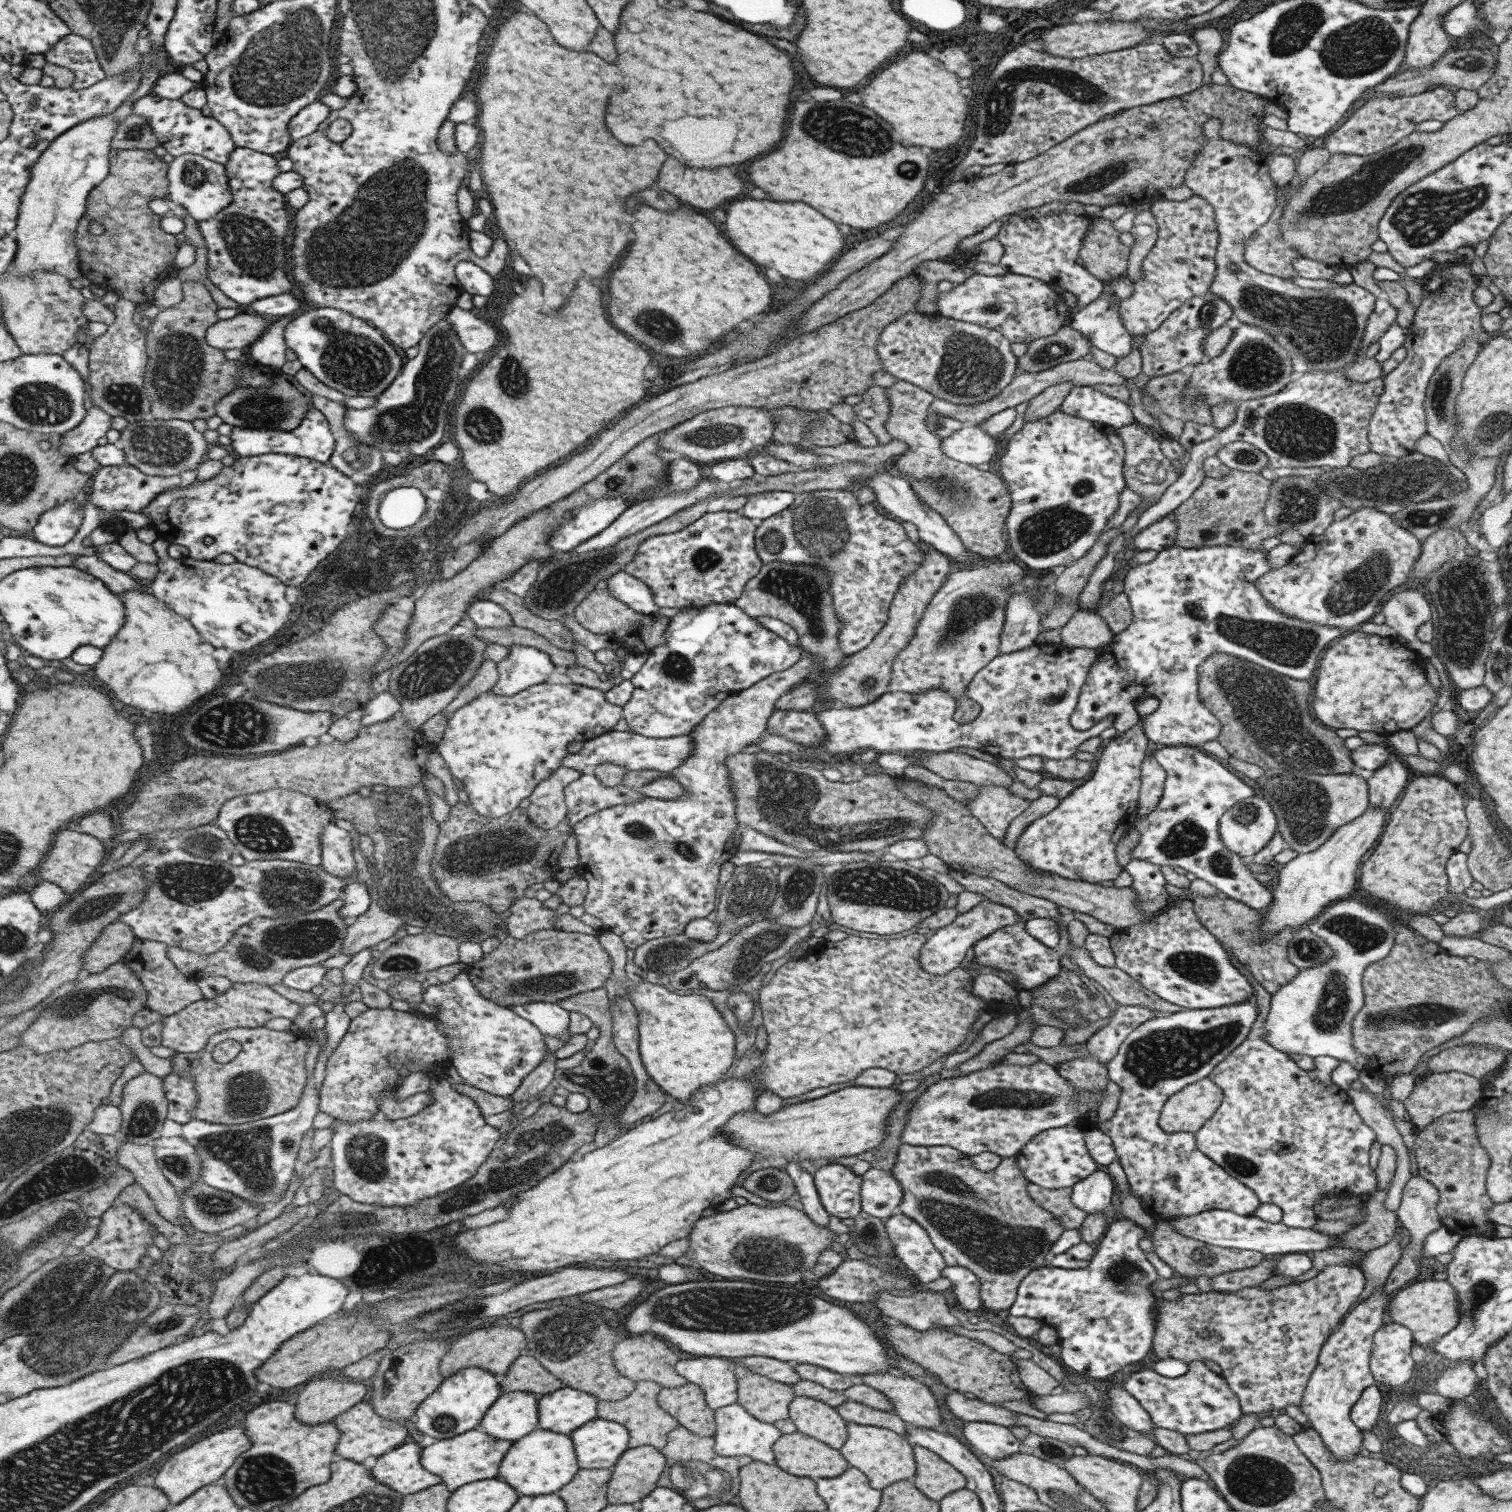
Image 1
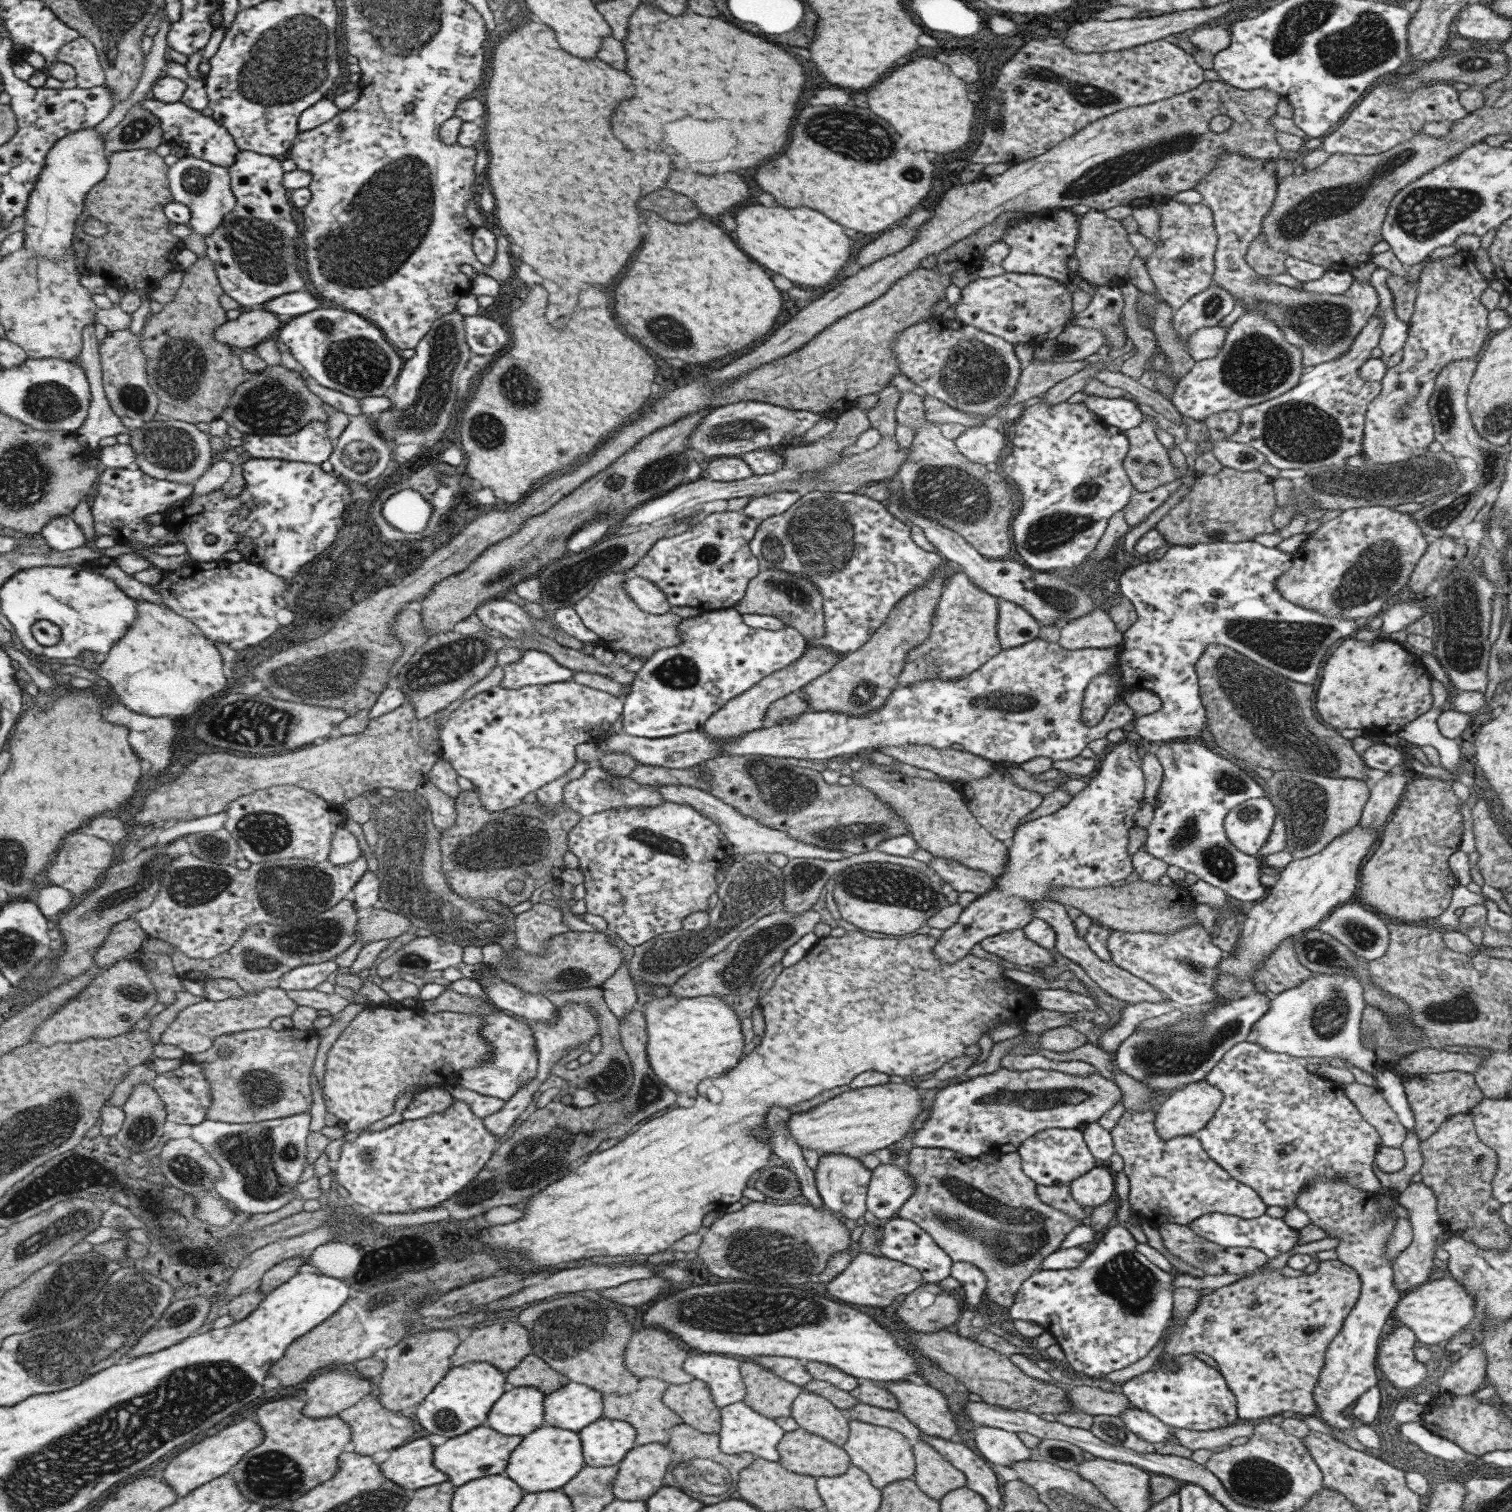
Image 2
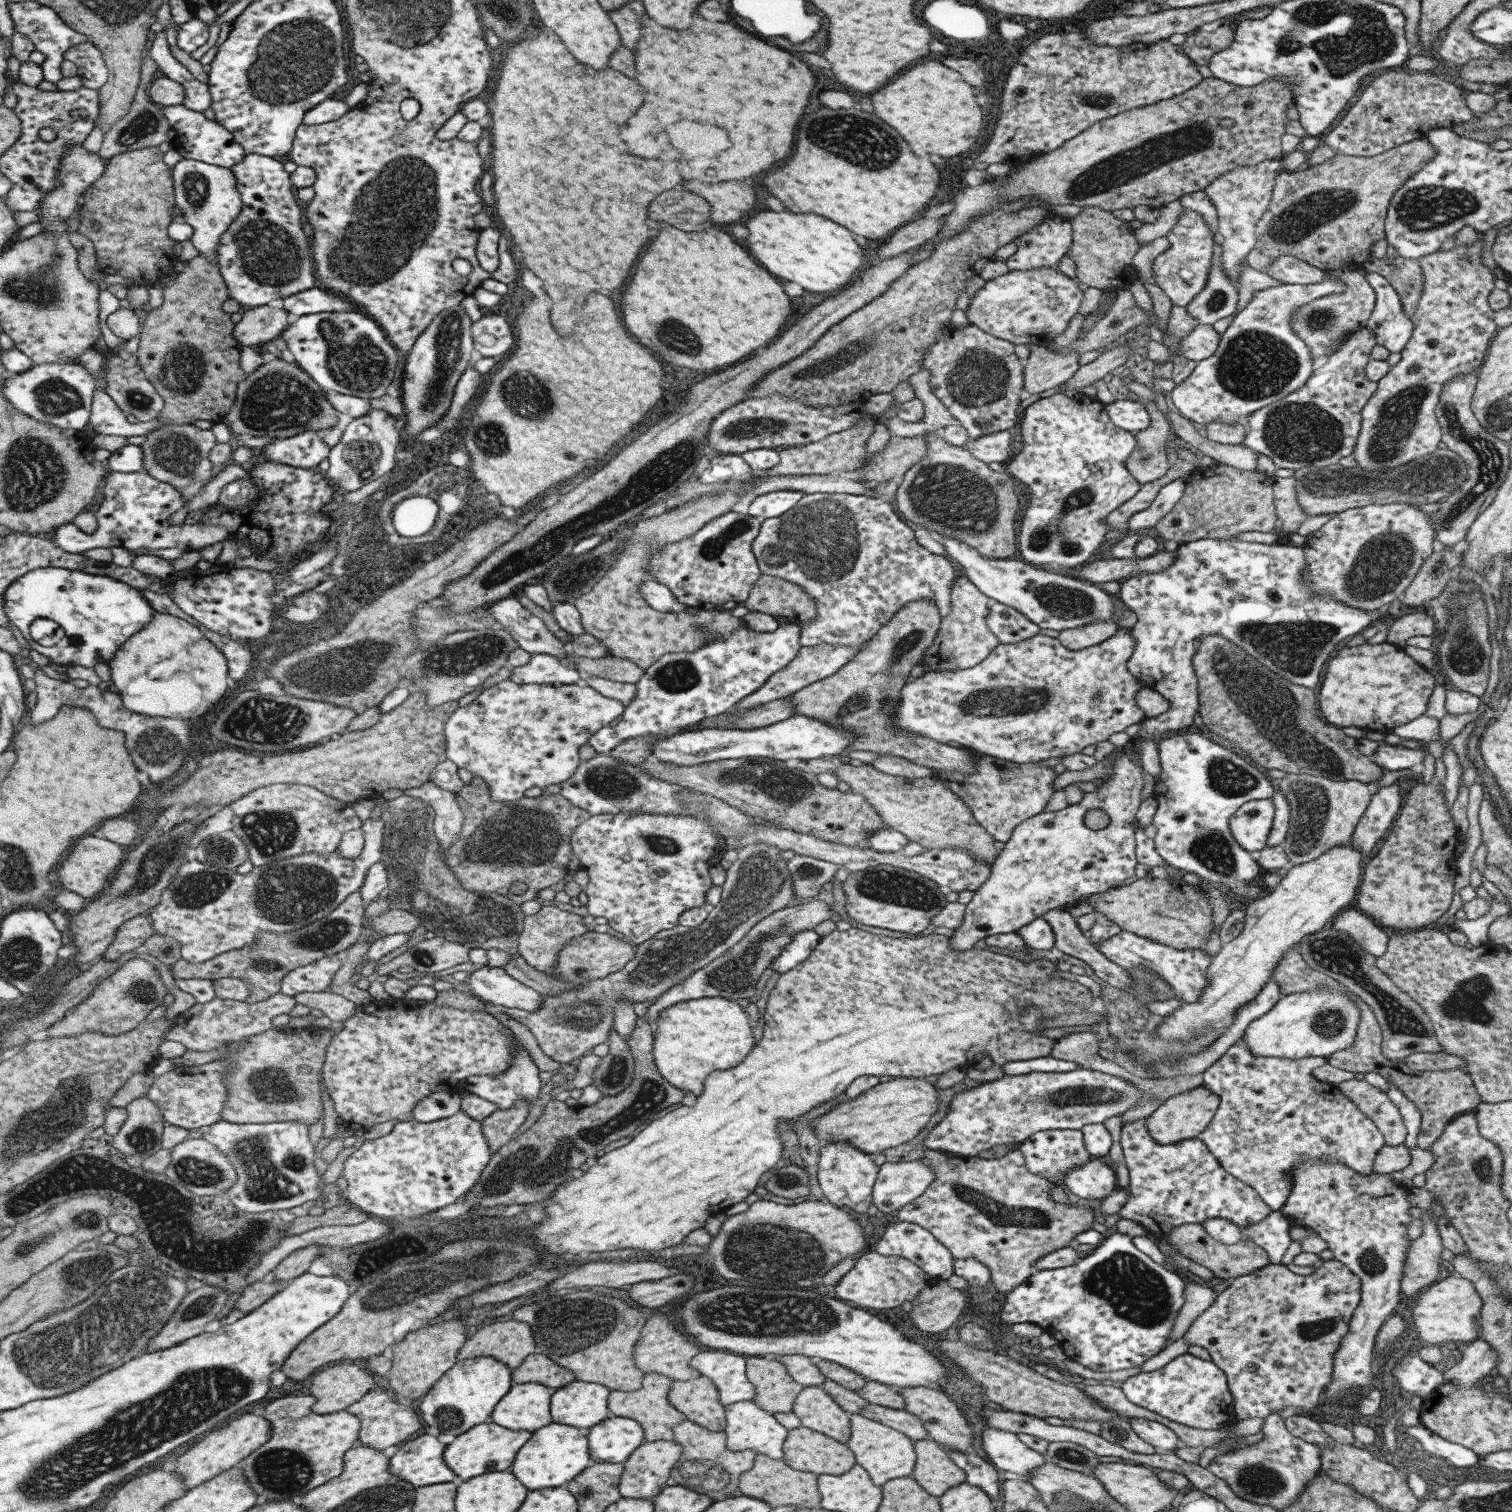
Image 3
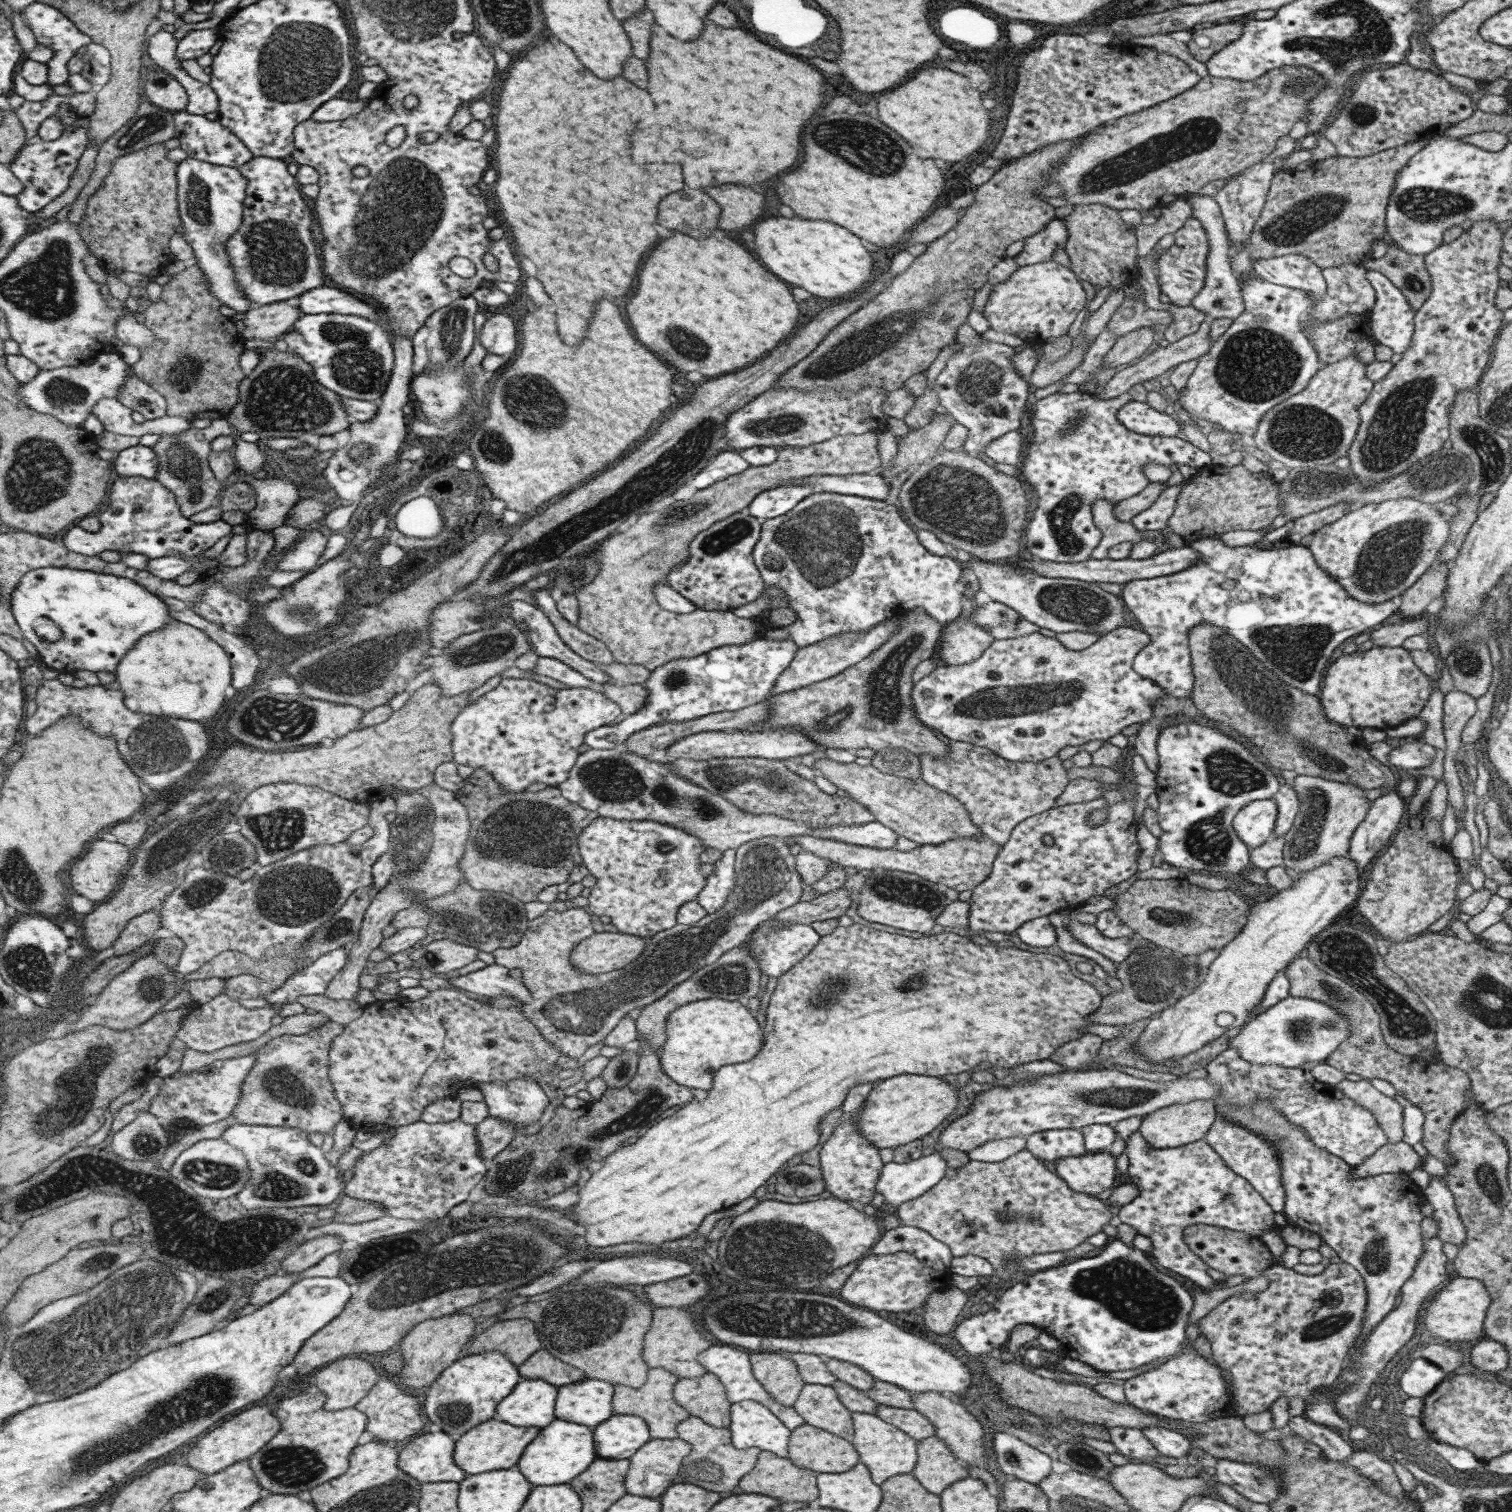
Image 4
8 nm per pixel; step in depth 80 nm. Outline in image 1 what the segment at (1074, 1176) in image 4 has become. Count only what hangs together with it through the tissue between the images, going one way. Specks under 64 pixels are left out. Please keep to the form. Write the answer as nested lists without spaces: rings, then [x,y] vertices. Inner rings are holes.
[[[1096,1169],[1095,1172],[1071,1186],[1071,1204],[1087,1215],[1105,1210],[1113,1196],[1111,1180],[1112,1177],[1108,1173]]]

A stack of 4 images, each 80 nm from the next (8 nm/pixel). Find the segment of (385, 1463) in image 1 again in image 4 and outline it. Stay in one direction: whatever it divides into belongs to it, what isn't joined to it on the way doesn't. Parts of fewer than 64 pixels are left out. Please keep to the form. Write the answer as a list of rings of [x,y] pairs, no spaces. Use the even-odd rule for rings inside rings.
[[[446,1431],[424,1433],[403,1447],[401,1450],[402,1457],[399,1458],[399,1468],[423,1484],[435,1482],[461,1483],[469,1478],[469,1475],[467,1475],[467,1471],[463,1471],[463,1468],[459,1467],[458,1460],[455,1460],[455,1449],[457,1449],[457,1440],[451,1440],[451,1436]]]

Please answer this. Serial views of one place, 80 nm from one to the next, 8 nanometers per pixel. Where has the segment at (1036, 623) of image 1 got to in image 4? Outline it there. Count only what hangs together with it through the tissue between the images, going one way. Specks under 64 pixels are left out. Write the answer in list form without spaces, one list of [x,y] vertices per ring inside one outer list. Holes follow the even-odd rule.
[[[997,601],[976,606],[968,619],[985,630],[993,640],[1018,638],[1039,631],[1038,626],[1027,622],[1017,611]]]

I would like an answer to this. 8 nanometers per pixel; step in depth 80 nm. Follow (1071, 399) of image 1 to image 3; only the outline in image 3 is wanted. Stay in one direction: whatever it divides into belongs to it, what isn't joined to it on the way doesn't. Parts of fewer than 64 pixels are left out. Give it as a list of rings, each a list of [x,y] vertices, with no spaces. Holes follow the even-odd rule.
[[[1114,400],[1104,405],[1104,411],[1109,420],[1117,427],[1127,432],[1137,432],[1147,428],[1150,418],[1146,407],[1138,400]]]

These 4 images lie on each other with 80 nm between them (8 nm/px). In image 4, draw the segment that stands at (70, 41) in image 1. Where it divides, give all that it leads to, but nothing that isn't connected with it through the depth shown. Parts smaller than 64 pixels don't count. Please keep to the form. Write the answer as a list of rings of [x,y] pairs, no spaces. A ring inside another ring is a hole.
[[[93,43],[86,49],[79,50],[75,57],[85,62],[80,72],[97,89],[105,87],[112,78],[112,55],[105,46]]]

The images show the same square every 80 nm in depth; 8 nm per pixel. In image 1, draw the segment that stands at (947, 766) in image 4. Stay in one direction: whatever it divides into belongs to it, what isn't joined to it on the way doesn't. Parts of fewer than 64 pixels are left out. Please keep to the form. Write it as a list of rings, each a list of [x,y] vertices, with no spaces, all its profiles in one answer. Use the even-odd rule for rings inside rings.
[[[993,784],[977,788],[977,797],[967,807],[991,836],[1001,840],[1009,821],[1019,816],[1031,800],[1015,797],[1005,787]]]

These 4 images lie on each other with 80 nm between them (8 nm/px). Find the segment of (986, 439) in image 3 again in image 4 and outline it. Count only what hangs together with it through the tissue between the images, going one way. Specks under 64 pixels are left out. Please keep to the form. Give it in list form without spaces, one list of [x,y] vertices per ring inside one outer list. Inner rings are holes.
[[[1011,431],[987,443],[982,450],[987,458],[994,462],[1017,466],[1023,458],[1023,438],[1017,431]]]

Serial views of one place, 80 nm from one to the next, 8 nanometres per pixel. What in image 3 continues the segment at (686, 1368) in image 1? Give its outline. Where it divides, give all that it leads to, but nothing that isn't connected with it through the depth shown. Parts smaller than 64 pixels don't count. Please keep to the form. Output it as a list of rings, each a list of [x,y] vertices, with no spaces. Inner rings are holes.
[[[705,1348],[693,1356],[688,1365],[700,1376],[711,1380],[717,1389],[718,1401],[723,1406],[749,1401],[755,1394],[752,1384],[745,1376],[743,1355]]]

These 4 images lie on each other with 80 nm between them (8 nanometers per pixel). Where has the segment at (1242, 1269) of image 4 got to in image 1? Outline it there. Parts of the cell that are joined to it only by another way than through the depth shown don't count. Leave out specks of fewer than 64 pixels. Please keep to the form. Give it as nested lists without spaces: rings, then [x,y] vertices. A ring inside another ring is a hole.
[[[1159,1221],[1155,1224],[1150,1241],[1152,1242],[1153,1253],[1159,1256],[1159,1259],[1168,1266],[1168,1269],[1173,1270],[1175,1275],[1188,1279],[1194,1279],[1197,1276],[1217,1276],[1224,1272],[1249,1268],[1260,1264],[1265,1259],[1265,1256],[1256,1251],[1221,1248],[1193,1240],[1188,1236],[1179,1234],[1170,1224],[1166,1224],[1166,1221]]]

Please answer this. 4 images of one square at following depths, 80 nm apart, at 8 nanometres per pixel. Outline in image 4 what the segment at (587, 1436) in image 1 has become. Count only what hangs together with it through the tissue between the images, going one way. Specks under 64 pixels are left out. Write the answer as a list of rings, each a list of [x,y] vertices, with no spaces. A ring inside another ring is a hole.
[[[615,1413],[593,1428],[595,1452],[601,1459],[629,1459],[650,1439],[649,1425],[638,1415]]]

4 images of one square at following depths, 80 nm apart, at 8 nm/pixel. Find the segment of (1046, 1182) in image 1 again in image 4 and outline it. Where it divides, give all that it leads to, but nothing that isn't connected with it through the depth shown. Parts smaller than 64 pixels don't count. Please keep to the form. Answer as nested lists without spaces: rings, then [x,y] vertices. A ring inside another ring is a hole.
[[[1079,1129],[1042,1130],[1026,1136],[1025,1150],[1045,1162],[1056,1162],[1066,1156],[1081,1156],[1084,1149],[1082,1132]]]

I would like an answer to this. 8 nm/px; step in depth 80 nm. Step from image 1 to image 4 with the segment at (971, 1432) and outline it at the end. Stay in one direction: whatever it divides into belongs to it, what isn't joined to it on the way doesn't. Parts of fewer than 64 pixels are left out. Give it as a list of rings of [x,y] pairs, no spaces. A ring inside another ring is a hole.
[[[1010,1431],[995,1432],[991,1436],[991,1450],[995,1462],[1004,1475],[1036,1485],[1051,1474],[1053,1456],[1041,1454],[1037,1449],[1011,1435]]]

